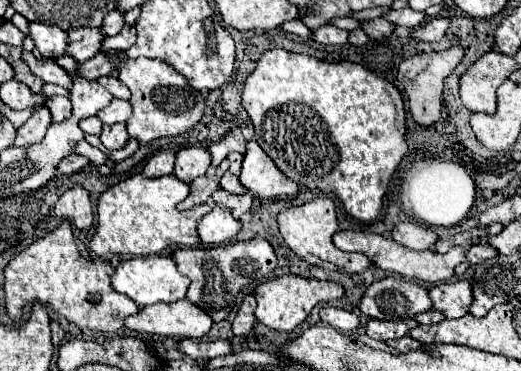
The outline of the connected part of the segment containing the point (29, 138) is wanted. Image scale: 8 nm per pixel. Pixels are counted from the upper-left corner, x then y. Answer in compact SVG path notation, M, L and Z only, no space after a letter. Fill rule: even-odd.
M42 106L40 110L36 110L30 120L18 128L18 136L16 136L16 146L24 148L24 146L34 146L42 140L42 136L46 134L50 126L50 110L46 106Z

